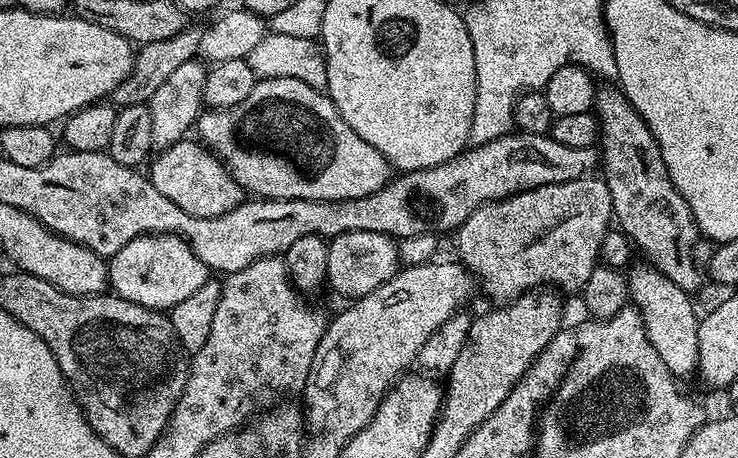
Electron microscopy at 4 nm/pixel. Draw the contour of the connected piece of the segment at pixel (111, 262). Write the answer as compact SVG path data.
M153 234L136 236L107 261L108 283L115 295L138 306L171 310L194 294L210 278L210 270L194 254L191 244L180 236Z

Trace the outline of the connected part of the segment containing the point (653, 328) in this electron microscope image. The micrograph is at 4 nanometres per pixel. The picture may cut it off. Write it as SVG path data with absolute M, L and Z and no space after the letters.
M647 262L638 264L627 273L628 294L631 303L640 312L646 338L650 338L650 346L658 350L658 358L666 362L673 376L683 378L691 372L693 375L697 371L698 330L700 329L698 312L696 316L696 308L692 305L693 297L678 286L674 286L674 282L670 282L651 264Z

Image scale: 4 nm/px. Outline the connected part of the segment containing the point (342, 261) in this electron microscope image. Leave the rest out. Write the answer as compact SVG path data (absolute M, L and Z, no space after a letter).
M350 230L350 234L338 234L328 240L326 284L340 296L359 298L378 290L382 282L390 282L401 264L400 249L393 237L374 234L374 230Z

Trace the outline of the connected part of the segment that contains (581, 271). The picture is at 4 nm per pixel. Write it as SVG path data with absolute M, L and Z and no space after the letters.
M585 178L554 186L538 186L474 210L474 214L470 214L455 233L456 244L460 247L458 260L479 283L480 280L484 283L485 294L500 306L545 286L561 293L579 293L586 278L590 278L598 266L602 238L609 232L613 220L610 190L603 179Z

